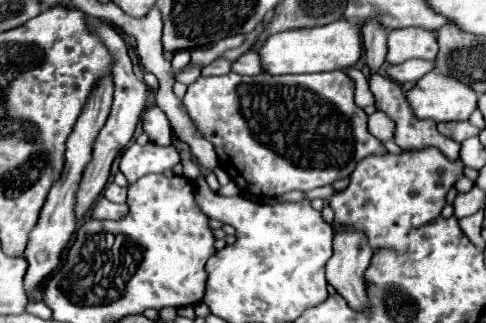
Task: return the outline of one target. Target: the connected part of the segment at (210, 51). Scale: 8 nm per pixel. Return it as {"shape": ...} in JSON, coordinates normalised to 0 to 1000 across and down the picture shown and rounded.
{"shape":[[[486,105],[477,118],[465,118],[465,124],[451,124],[432,142],[432,149],[407,149],[407,155],[395,155],[395,186],[391,186],[391,204],[428,204],[432,192],[440,192],[444,180],[453,180],[465,155],[473,149],[490,149],[498,130],[502,130],[502,105]]]}

